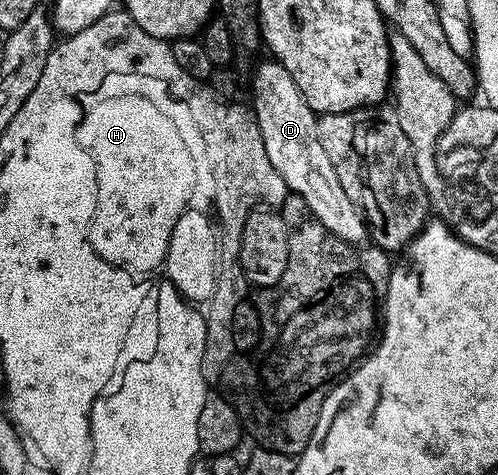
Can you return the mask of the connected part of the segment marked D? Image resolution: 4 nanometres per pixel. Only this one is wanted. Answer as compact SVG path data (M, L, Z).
M275 61L267 62L257 62L251 72L250 107L258 121L262 145L266 145L266 157L270 157L270 165L278 169L278 177L282 177L289 192L302 197L302 201L310 205L314 217L318 217L318 221L322 221L330 233L342 241L360 245L363 239L369 238L370 228L363 211L354 201L350 201L350 197L346 197L346 189L342 189L338 173L334 173L334 165L330 165L330 157L326 157L326 149L322 149L316 112L310 109L310 105L306 105L298 85L294 85L284 66Z

